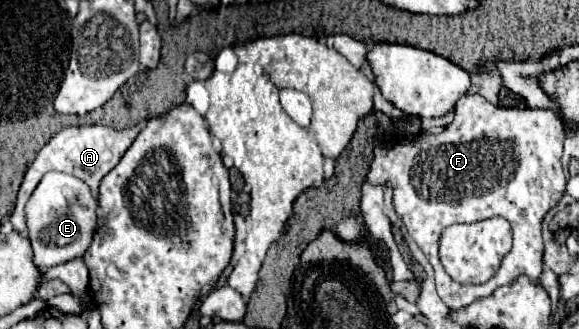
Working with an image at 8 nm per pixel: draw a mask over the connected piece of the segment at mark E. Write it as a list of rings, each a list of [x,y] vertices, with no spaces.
[[[47,172],[25,208],[29,240],[35,252],[33,262],[39,268],[49,268],[73,258],[81,258],[97,232],[97,206],[97,198],[91,194],[91,188],[83,180],[71,174]]]

